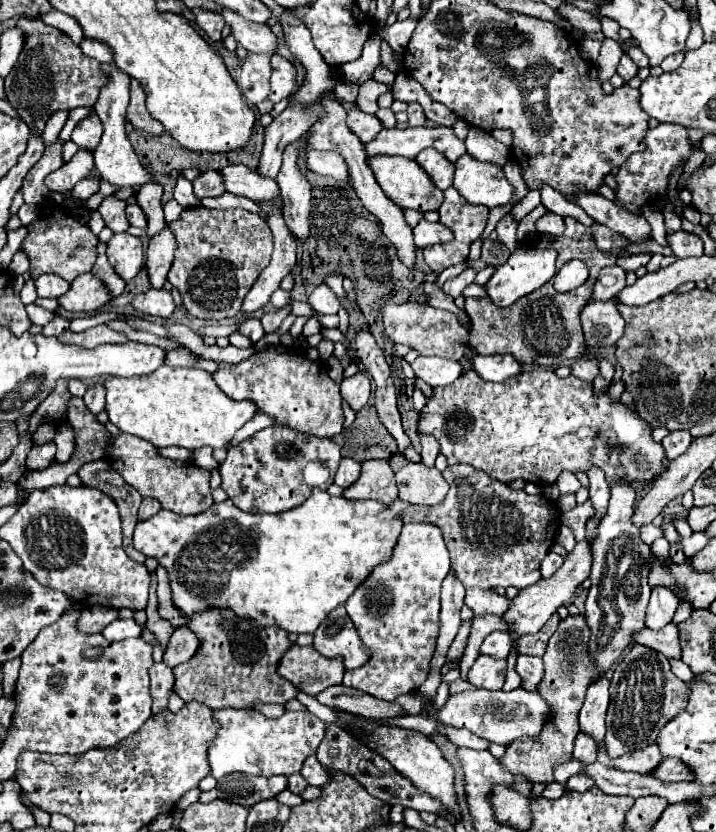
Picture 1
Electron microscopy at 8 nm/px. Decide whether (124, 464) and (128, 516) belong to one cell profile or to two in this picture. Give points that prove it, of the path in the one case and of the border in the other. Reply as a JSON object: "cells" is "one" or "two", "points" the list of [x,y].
{"cells":"two","points":[[103,458],[106,460],[106,463],[110,465],[110,467],[113,467],[126,480],[126,483],[129,483],[133,488],[136,488],[143,498]]}

